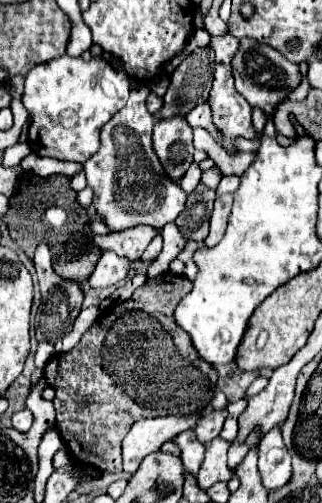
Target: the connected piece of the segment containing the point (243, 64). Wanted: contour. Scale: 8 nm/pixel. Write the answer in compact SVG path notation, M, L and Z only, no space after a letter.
M253 38L239 40L239 48L233 56L233 78L235 78L235 88L245 96L245 100L251 106L263 108L267 116L271 116L275 106L301 82L297 64L289 62L275 48L271 48L267 44L257 44L257 40L253 40Z

